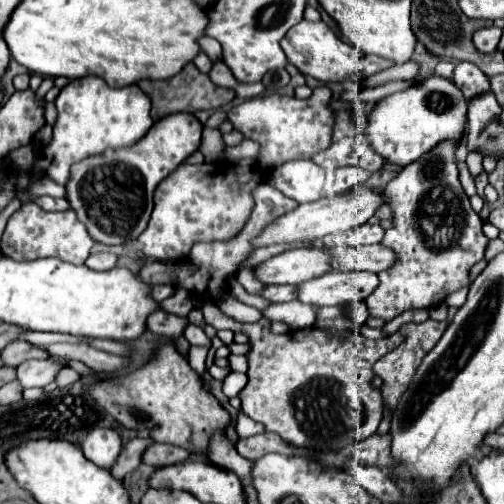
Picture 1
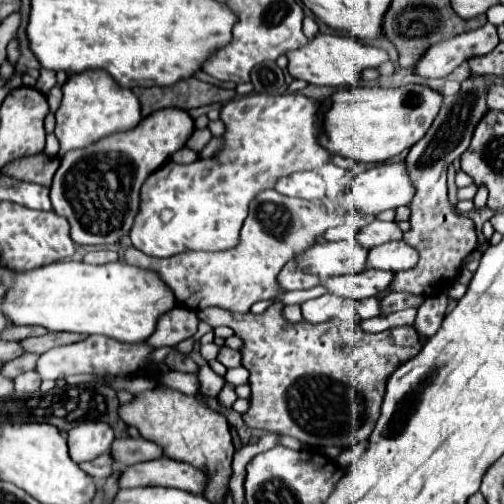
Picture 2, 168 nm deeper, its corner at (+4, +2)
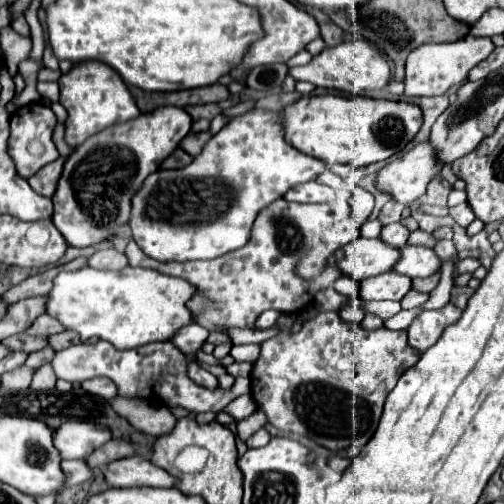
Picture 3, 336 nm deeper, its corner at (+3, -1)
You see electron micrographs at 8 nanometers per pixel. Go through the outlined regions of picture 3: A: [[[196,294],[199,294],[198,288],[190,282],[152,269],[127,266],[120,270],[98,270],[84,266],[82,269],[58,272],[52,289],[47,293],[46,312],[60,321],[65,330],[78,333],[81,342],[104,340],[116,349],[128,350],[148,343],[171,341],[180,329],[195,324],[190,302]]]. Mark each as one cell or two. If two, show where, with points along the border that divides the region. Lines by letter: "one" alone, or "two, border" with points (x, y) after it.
A: one

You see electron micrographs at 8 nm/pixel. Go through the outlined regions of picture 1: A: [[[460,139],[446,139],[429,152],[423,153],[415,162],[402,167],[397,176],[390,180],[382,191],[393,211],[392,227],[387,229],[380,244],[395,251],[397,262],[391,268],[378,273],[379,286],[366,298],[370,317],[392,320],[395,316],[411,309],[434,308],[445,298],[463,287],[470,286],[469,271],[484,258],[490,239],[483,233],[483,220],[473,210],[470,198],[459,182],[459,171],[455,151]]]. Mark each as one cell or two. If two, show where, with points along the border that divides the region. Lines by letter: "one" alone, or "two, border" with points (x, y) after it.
A: one

